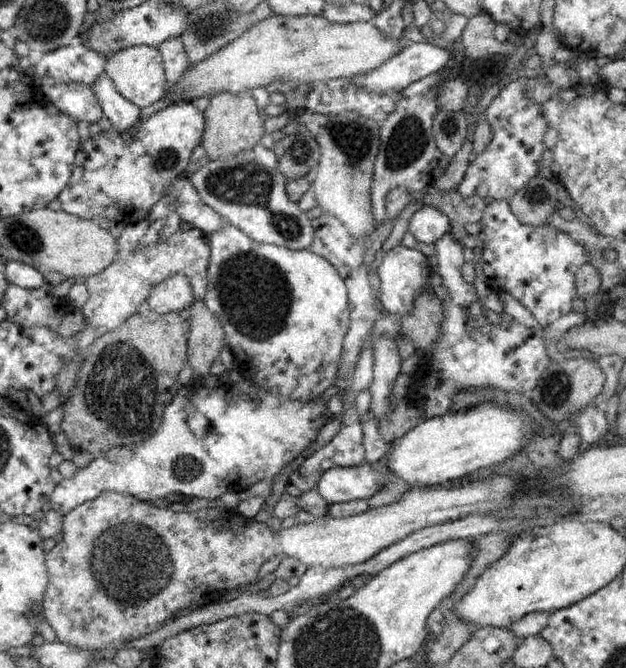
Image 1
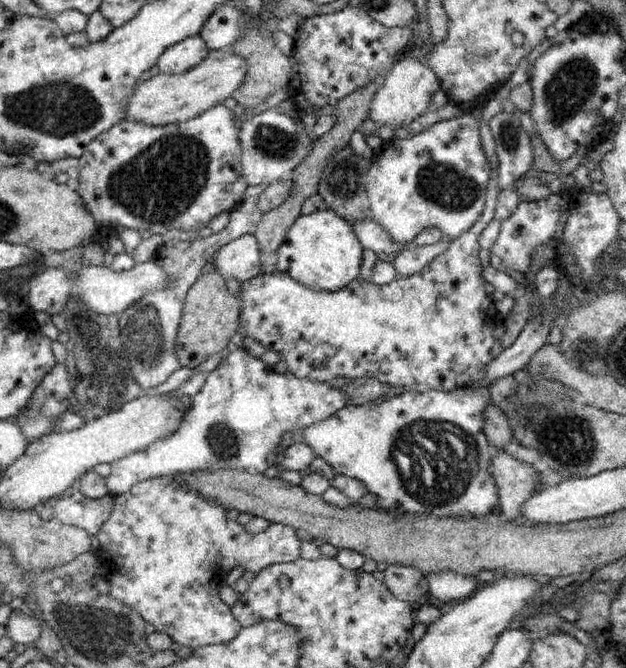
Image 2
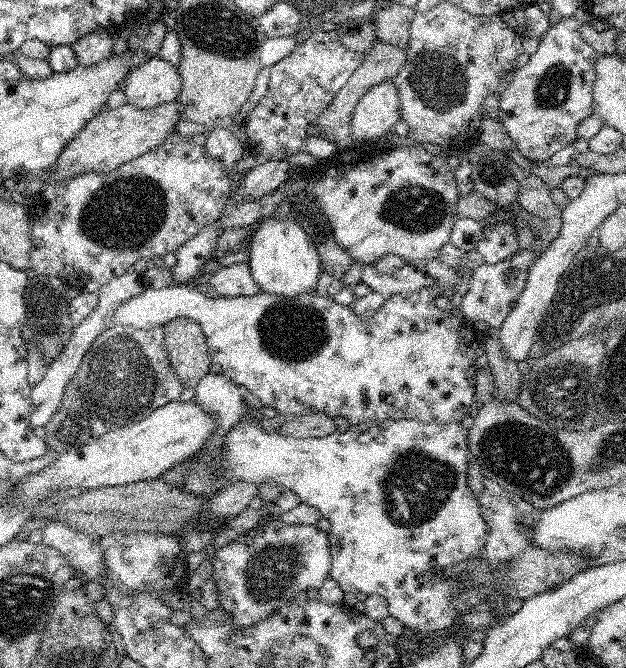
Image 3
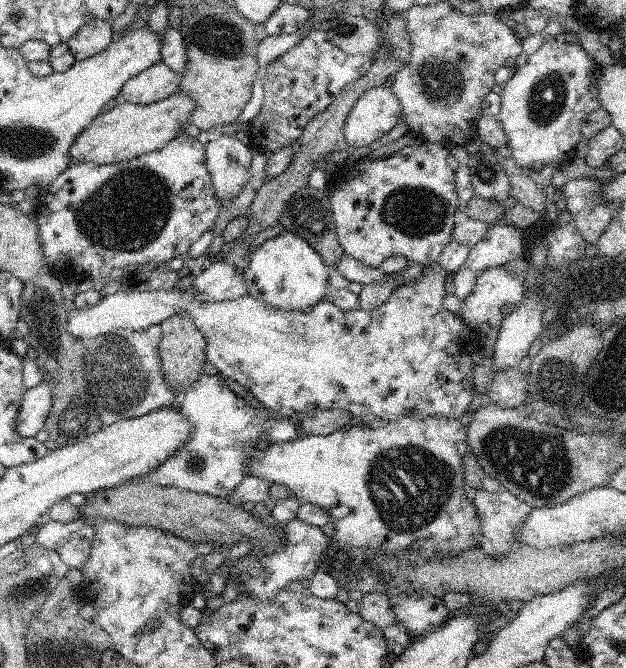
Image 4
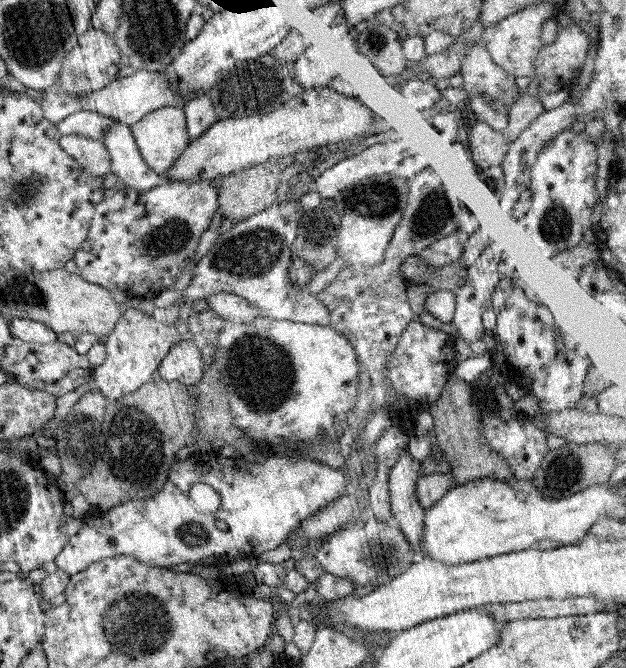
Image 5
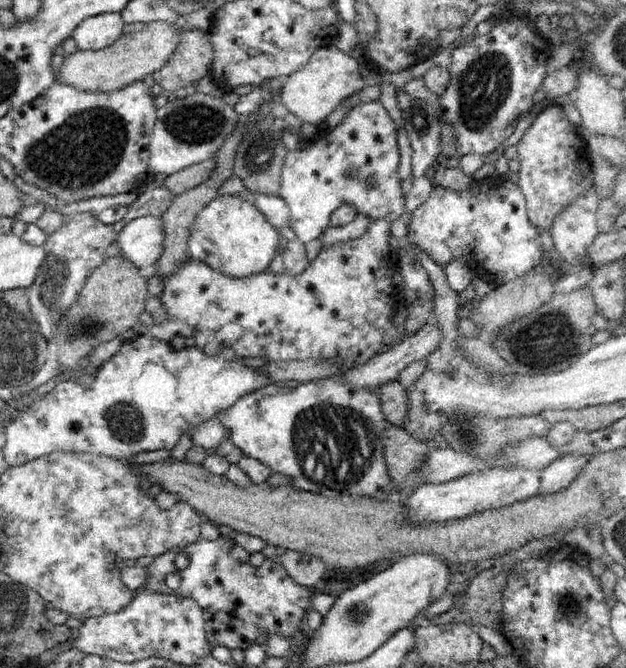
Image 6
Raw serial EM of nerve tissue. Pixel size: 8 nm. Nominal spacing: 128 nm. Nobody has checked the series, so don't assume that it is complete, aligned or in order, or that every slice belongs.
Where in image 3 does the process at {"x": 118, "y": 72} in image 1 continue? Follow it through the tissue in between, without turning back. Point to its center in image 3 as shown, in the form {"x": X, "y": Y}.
{"x": 155, "y": 83}

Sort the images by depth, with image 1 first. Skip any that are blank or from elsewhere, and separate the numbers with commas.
1, 5, 6, 2, 4, 3

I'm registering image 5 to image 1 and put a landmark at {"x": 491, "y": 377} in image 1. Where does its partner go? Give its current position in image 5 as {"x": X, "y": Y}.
{"x": 495, "y": 461}

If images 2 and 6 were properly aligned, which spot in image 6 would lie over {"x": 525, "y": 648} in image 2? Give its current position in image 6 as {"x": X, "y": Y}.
{"x": 422, "y": 636}

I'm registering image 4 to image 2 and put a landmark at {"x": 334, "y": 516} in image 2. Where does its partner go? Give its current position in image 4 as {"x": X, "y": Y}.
{"x": 303, "y": 544}

